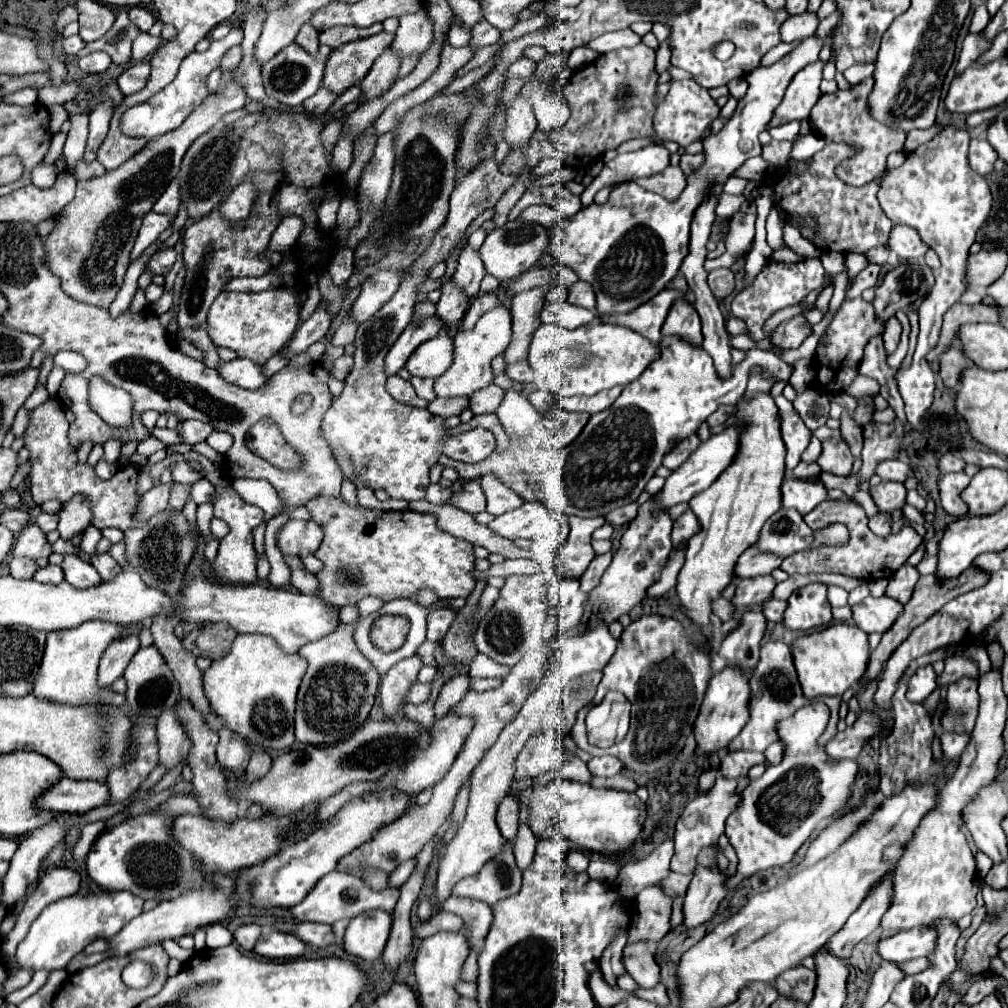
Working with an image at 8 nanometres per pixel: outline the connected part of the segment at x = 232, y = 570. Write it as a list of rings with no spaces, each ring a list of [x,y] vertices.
[[[194,451],[184,454],[174,453],[171,455],[171,461],[190,461],[197,459],[204,470],[204,478],[216,488],[216,498],[214,498],[214,516],[224,520],[230,526],[230,532],[220,540],[220,548],[218,548],[218,556],[212,562],[212,570],[216,572],[218,580],[222,582],[230,582],[230,584],[256,584],[258,582],[258,574],[256,574],[256,552],[254,552],[254,538],[252,532],[254,528],[264,520],[264,512],[258,506],[252,506],[248,502],[244,502],[238,492],[230,486],[230,480],[224,478],[220,474],[220,470],[214,466],[214,462],[210,462],[206,456],[202,456]]]

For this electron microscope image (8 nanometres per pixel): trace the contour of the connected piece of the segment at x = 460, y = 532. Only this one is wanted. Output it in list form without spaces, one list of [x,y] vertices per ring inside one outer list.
[[[419,500],[410,502],[410,509],[417,512],[434,512],[438,518],[438,526],[446,532],[450,532],[452,536],[464,538],[474,546],[484,546],[490,552],[498,552],[504,558],[524,558],[528,556],[526,550],[518,548],[512,540],[506,540],[502,536],[498,536],[496,532],[490,532],[488,526],[482,526],[474,520],[474,516],[470,516],[468,512],[462,512],[454,506],[438,506],[427,502],[427,500]]]

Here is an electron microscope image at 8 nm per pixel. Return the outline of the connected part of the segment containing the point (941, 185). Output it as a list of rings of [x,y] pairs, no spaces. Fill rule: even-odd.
[[[946,124],[940,128],[940,132],[926,144],[918,146],[914,152],[910,152],[906,156],[906,162],[896,168],[890,170],[888,174],[882,176],[880,180],[880,190],[878,190],[878,200],[880,206],[884,210],[884,214],[892,220],[894,226],[904,224],[904,226],[912,226],[920,232],[922,240],[940,256],[942,268],[938,270],[936,276],[936,284],[930,290],[930,294],[924,298],[924,302],[918,308],[920,314],[920,334],[918,334],[918,346],[916,352],[912,356],[912,366],[908,370],[896,370],[896,384],[898,384],[898,392],[904,400],[904,410],[906,410],[906,420],[912,424],[912,428],[922,434],[922,420],[926,418],[926,412],[930,410],[930,404],[934,400],[934,388],[936,388],[936,380],[934,380],[934,372],[930,368],[930,364],[926,362],[926,354],[934,348],[934,344],[938,342],[938,334],[940,334],[940,326],[938,322],[942,320],[942,314],[950,308],[950,304],[958,302],[960,296],[966,292],[968,284],[966,284],[966,260],[968,260],[968,250],[974,244],[976,232],[982,226],[982,222],[988,218],[990,206],[992,206],[992,194],[990,194],[990,186],[986,182],[984,176],[976,174],[966,160],[966,152],[968,152],[968,142],[970,136],[966,132],[966,128],[960,128],[956,124]]]

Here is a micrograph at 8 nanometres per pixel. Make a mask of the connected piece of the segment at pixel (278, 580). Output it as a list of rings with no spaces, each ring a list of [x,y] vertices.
[[[280,514],[266,524],[266,556],[272,566],[268,580],[278,588],[286,588],[290,584],[290,568],[284,564],[282,552],[278,552],[278,544],[276,544],[278,528],[282,528],[282,524],[286,524],[286,520],[288,520],[288,516]]]

